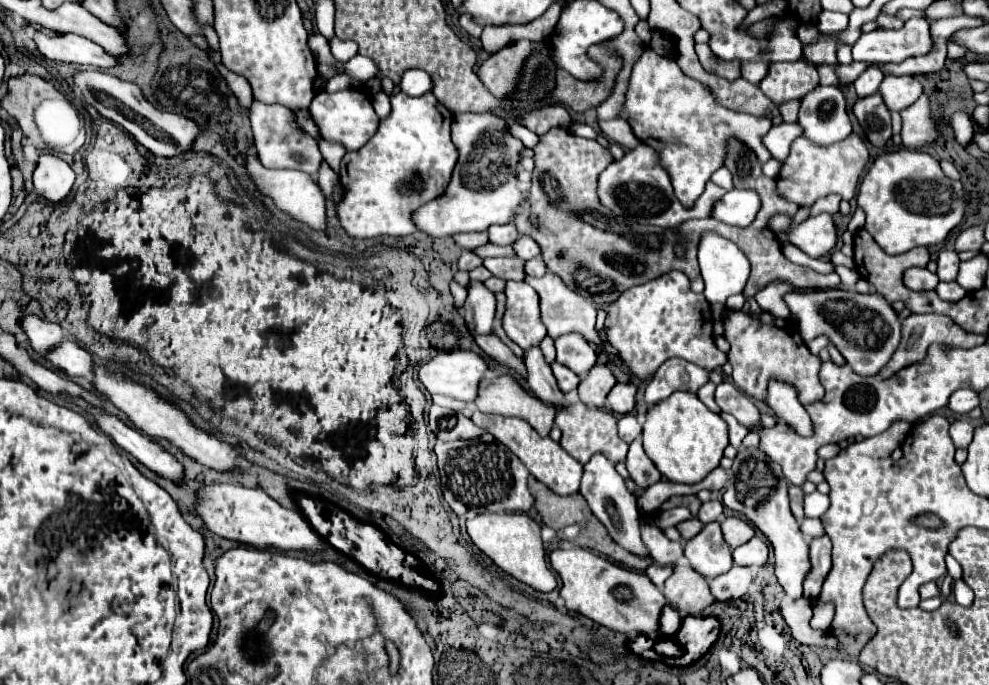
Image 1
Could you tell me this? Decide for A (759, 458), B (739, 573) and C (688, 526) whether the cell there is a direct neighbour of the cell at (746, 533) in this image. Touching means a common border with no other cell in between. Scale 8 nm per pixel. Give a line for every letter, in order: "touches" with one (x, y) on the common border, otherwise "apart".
A: touches (750, 521)
B: apart
C: apart

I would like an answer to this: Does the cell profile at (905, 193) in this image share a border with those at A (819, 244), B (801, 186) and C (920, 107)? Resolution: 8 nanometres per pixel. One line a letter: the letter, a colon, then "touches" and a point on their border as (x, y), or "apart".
A: apart
B: touches (860, 180)
C: touches (910, 148)

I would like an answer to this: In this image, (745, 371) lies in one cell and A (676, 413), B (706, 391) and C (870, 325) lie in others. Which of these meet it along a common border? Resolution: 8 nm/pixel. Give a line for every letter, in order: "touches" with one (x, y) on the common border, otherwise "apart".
A: apart
B: apart
C: touches (799, 332)

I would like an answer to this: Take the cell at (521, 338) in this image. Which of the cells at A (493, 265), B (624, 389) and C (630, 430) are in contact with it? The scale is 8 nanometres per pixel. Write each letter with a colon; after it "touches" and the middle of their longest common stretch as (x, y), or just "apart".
A: touches (515, 280)
B: apart
C: apart

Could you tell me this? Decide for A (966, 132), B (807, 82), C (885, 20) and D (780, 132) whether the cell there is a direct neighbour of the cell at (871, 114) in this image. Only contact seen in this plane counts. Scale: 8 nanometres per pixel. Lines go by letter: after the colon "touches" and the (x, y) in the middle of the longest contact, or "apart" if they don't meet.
A: apart
B: apart
C: apart
D: apart

